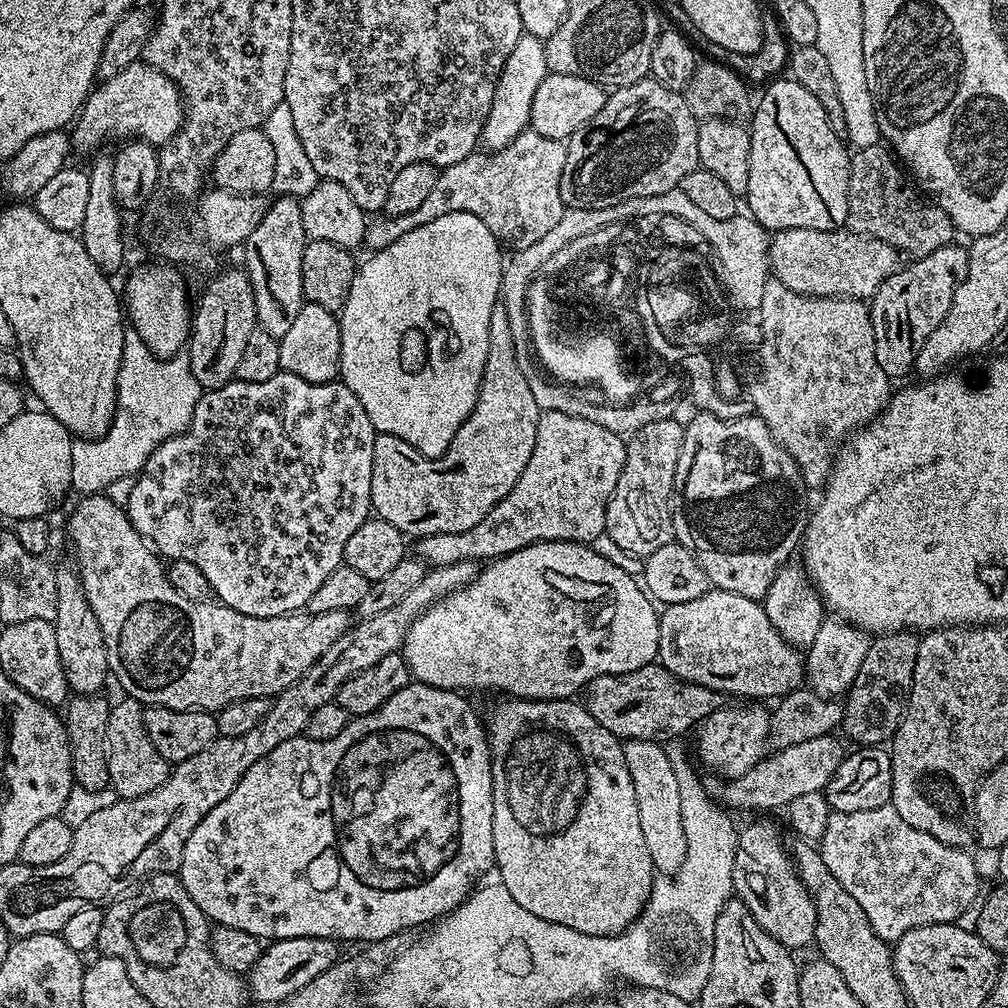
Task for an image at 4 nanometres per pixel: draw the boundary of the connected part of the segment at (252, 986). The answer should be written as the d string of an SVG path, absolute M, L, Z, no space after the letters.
M290 938L271 941L261 951L252 971L247 973L246 988L251 999L253 996L254 999L261 1000L261 1005L267 1006L270 1002L290 998L290 994L302 990L306 982L314 982L318 974L322 974L341 959L342 952L336 948L339 948L337 941L326 938Z

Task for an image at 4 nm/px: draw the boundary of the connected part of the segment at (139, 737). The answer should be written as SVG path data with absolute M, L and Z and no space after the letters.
M124 698L121 704L113 703L108 710L106 726L106 742L108 743L108 783L113 792L121 800L138 798L142 794L150 794L150 790L158 790L166 782L170 765L158 750L154 750L154 742L146 734L144 725L144 708L140 701Z

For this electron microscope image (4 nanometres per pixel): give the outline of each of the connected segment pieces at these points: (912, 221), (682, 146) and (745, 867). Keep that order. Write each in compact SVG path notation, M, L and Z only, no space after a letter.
M887 143L857 148L851 153L848 166L848 231L857 232L870 238L878 238L894 246L902 254L919 258L953 243L954 229L950 218L931 199L922 195L921 189L910 179L909 173L898 163Z
M645 78L617 88L605 99L602 110L589 124L581 126L566 141L566 166L562 166L562 202L565 209L602 210L618 206L630 198L650 198L680 187L682 178L700 167L698 158L698 121L686 106L683 95L671 92L657 80Z
M762 818L760 822L742 828L737 835L735 850L734 874L732 875L732 887L737 899L750 907L758 924L766 930L776 941L789 950L797 950L815 939L817 910L815 901L809 896L805 884L801 882L796 872L795 864L789 854L786 844L783 844L779 830L768 819Z

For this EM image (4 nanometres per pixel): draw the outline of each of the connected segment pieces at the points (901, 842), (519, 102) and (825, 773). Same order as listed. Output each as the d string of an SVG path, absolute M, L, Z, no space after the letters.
M891 803L878 810L829 811L826 830L818 841L818 847L830 874L834 874L834 878L842 882L842 890L846 890L846 894L866 910L866 918L874 931L889 942L900 940L902 934L915 928L959 921L959 916L972 903L975 905L981 895L980 876L976 873L975 862L967 856L969 853L963 848L946 846L938 842L938 838L922 834L922 830L914 830L914 826L898 818L898 810L894 810Z
M522 35L510 50L510 58L500 71L500 77L494 90L494 102L490 106L490 114L484 123L484 129L480 131L480 144L489 151L496 151L506 147L519 132L529 127L530 106L534 106L534 94L538 86L548 77L548 63L546 62L546 50L544 41L536 36Z
M832 734L822 738L810 738L806 742L798 742L794 746L786 746L765 755L763 760L750 766L744 776L731 777L725 783L728 785L724 788L723 803L728 803L729 809L745 808L748 812L768 814L766 812L771 808L787 809L788 804L798 798L798 794L823 792L828 787L830 778L834 778L834 770L838 770L846 755L846 748L836 738Z

